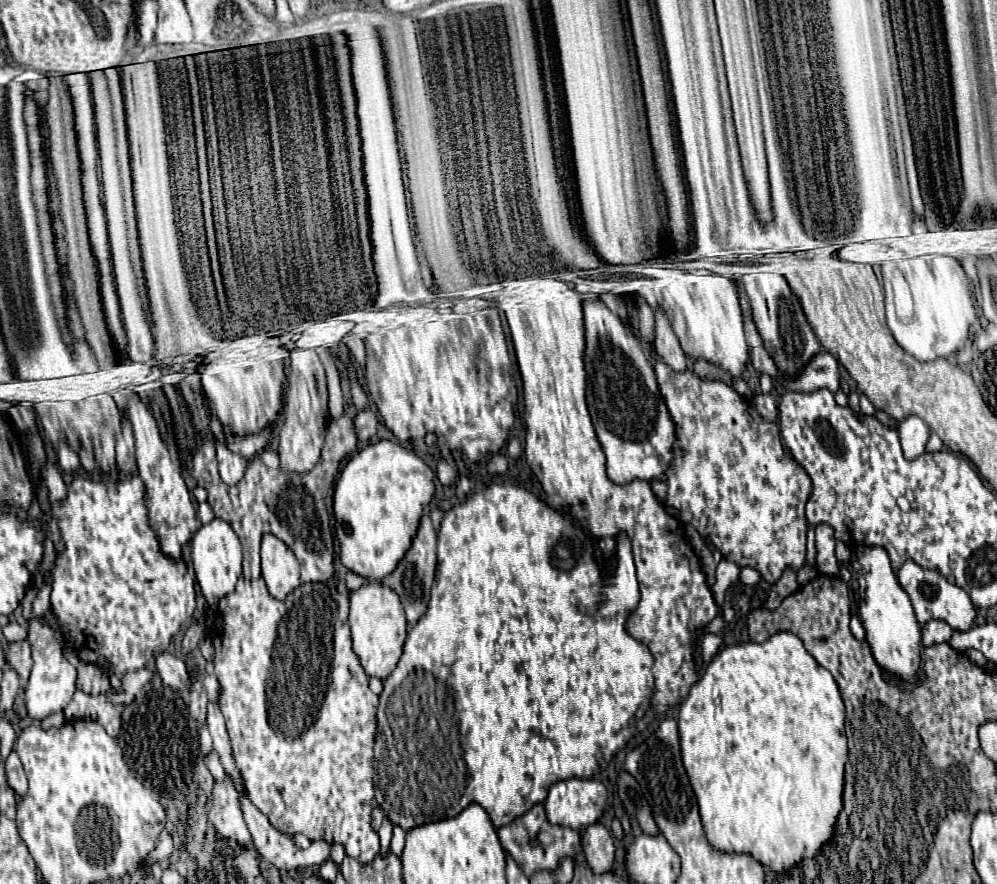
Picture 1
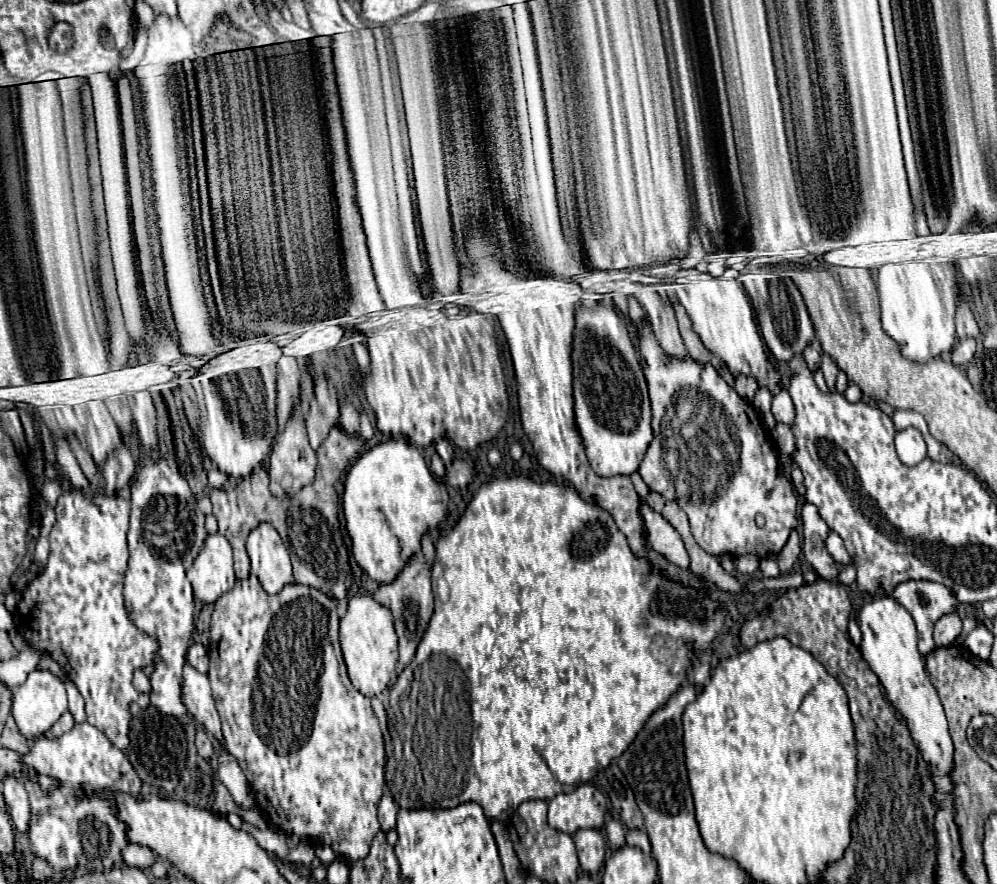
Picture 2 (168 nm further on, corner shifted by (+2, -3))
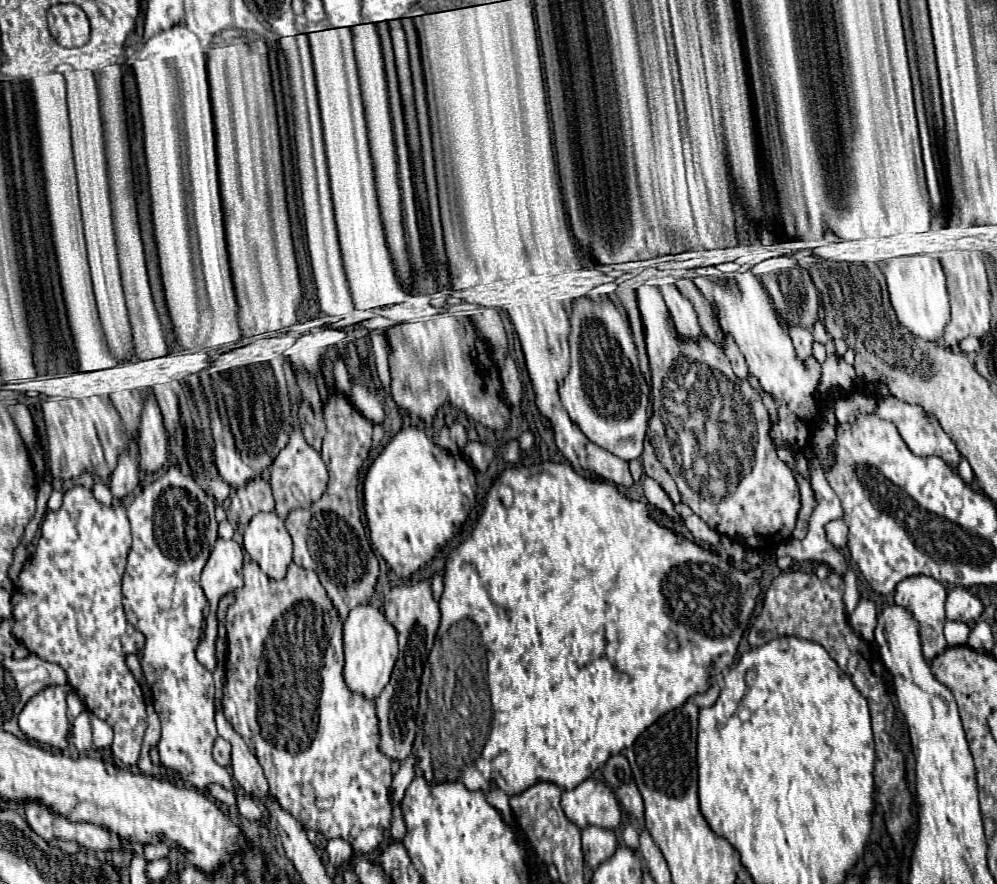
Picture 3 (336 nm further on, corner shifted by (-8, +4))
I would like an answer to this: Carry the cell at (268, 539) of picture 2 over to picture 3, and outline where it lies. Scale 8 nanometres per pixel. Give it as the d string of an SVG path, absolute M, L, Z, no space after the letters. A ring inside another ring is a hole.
M260 512L250 520L244 530L244 548L274 580L282 580L292 564L292 538L276 512Z

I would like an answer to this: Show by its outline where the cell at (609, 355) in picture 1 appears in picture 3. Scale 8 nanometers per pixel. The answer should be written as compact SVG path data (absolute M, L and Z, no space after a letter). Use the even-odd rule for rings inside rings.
M578 298L574 300L570 322L572 330L568 340L572 366L560 386L562 404L568 410L570 420L578 424L590 442L626 462L636 460L642 454L648 430L650 386L640 370L628 316L608 298L602 302Z

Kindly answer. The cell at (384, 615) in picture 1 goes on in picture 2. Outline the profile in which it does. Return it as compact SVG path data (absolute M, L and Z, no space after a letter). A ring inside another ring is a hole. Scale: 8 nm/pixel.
M354 595L348 601L348 611L340 621L340 645L348 677L352 685L366 697L378 697L392 681L392 671L398 659L398 639L392 627L392 615L368 595Z

